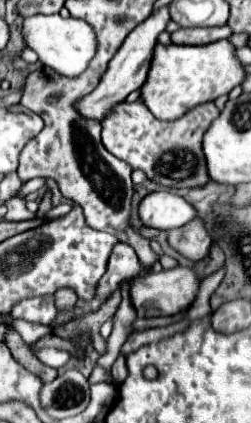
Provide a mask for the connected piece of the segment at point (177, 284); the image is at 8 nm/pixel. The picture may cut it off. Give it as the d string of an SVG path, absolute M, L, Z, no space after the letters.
M178 265L174 269L160 271L160 273L150 271L148 275L134 279L130 297L132 297L132 305L138 311L138 317L170 317L188 309L194 303L198 289L200 289L200 277L196 275L196 271L192 267Z

